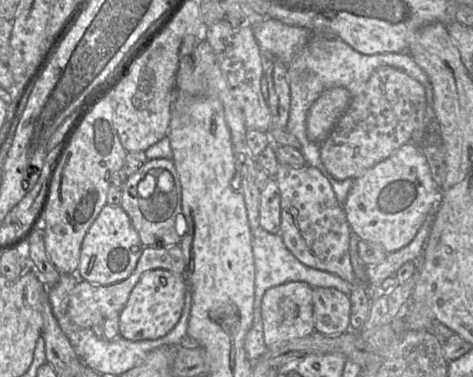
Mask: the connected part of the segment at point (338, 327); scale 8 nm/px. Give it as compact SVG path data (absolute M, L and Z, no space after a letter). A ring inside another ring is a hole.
M314 288L313 310L318 333L338 335L350 328L350 296L335 288Z

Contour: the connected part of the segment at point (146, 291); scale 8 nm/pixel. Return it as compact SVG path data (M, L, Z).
M160 268L144 272L118 315L119 336L138 341L153 340L168 334L181 318L186 290L187 283L181 274Z

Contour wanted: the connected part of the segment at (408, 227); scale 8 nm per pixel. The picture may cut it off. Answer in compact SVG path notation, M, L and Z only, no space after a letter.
M407 143L385 160L368 169L361 177L353 180L352 187L343 205L347 222L363 241L380 244L387 253L393 253L408 245L429 213L435 213L440 204L440 188L434 182L426 158L419 144Z

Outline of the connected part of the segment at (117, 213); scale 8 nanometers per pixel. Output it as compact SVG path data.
M106 204L83 239L77 276L100 285L120 282L134 271L143 249L140 236L126 211L120 205Z

